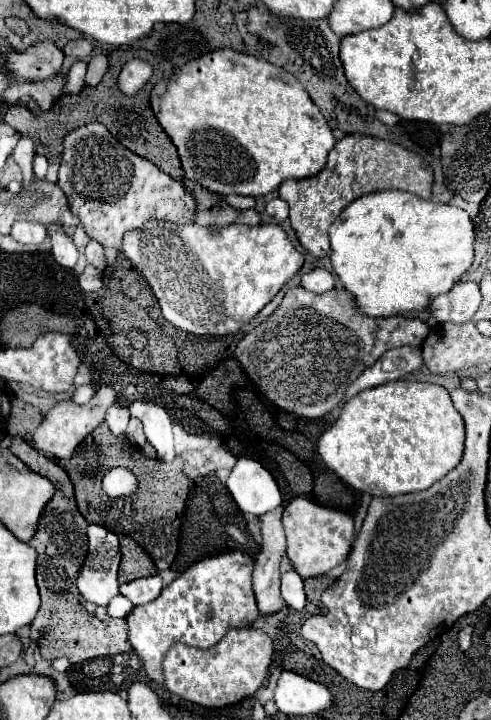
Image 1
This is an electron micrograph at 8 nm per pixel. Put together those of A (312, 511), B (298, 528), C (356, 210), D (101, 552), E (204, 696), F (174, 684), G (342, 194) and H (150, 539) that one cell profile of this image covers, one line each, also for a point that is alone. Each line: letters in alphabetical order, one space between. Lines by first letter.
A B
C
D
E F
G
H

